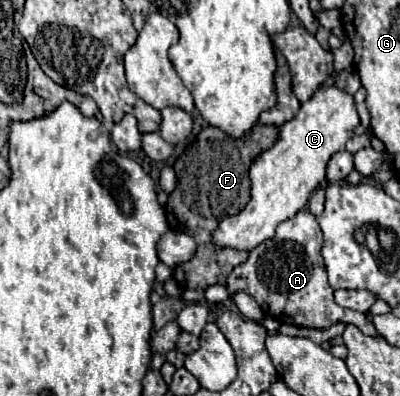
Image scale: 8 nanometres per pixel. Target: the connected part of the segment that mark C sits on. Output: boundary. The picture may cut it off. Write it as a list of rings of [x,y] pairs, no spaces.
[[[336,85],[320,87],[310,101],[302,103],[298,115],[280,127],[278,143],[254,161],[250,167],[252,199],[244,211],[220,221],[212,235],[214,243],[218,247],[250,251],[262,241],[272,239],[276,227],[294,217],[308,203],[312,191],[326,179],[330,157],[346,149],[346,141],[354,135],[358,125],[360,117],[356,113],[354,97]]]

